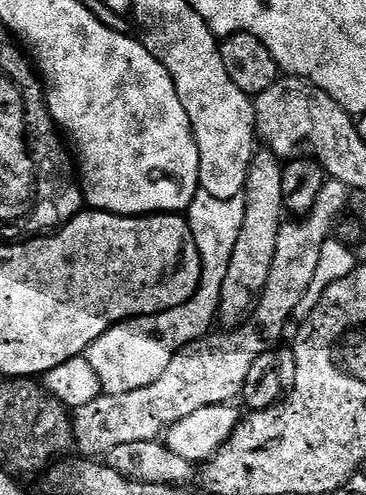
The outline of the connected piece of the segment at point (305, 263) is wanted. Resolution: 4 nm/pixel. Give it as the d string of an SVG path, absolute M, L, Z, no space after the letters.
M331 178L325 179L322 194L318 194L318 202L314 202L314 210L281 224L278 230L278 246L274 249L274 266L270 266L270 278L266 278L266 286L244 323L231 330L220 330L217 336L209 334L190 342L181 352L174 354L174 358L170 358L170 366L162 370L162 378L158 378L158 382L150 382L150 386L142 386L142 390L130 390L126 394L102 394L94 398L94 402L75 409L71 413L75 451L77 448L80 451L77 453L85 457L100 458L114 450L114 446L160 440L165 429L174 426L182 418L189 417L194 411L235 401L243 393L250 366L254 366L255 360L262 358L262 354L273 351L281 343L279 340L288 328L288 319L294 314L297 315L306 290L310 290L314 282L314 274L318 274L324 243L330 239L338 221L345 215L349 195L350 190L345 184Z

